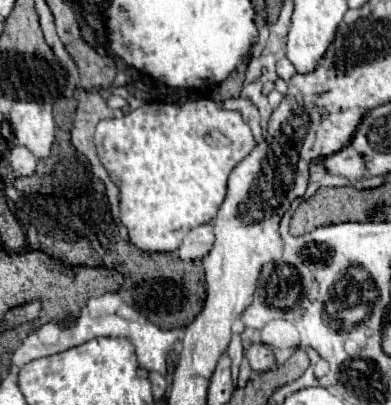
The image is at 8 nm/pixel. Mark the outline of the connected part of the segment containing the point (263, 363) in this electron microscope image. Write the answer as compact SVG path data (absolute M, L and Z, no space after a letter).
M264 343L250 345L250 347L246 349L246 359L248 359L250 367L252 367L254 371L258 371L258 373L268 371L270 367L274 367L274 361L276 361L272 349L270 349L268 345L264 345Z

